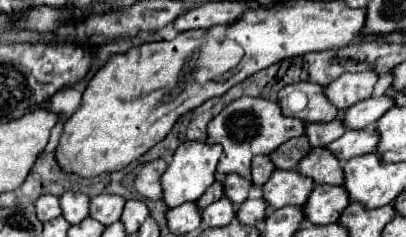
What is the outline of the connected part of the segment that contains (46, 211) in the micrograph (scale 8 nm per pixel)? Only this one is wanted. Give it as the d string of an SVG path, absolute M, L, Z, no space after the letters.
M40 195L34 203L36 207L36 217L40 221L50 221L54 217L60 217L60 205L58 205L58 197L54 195Z

